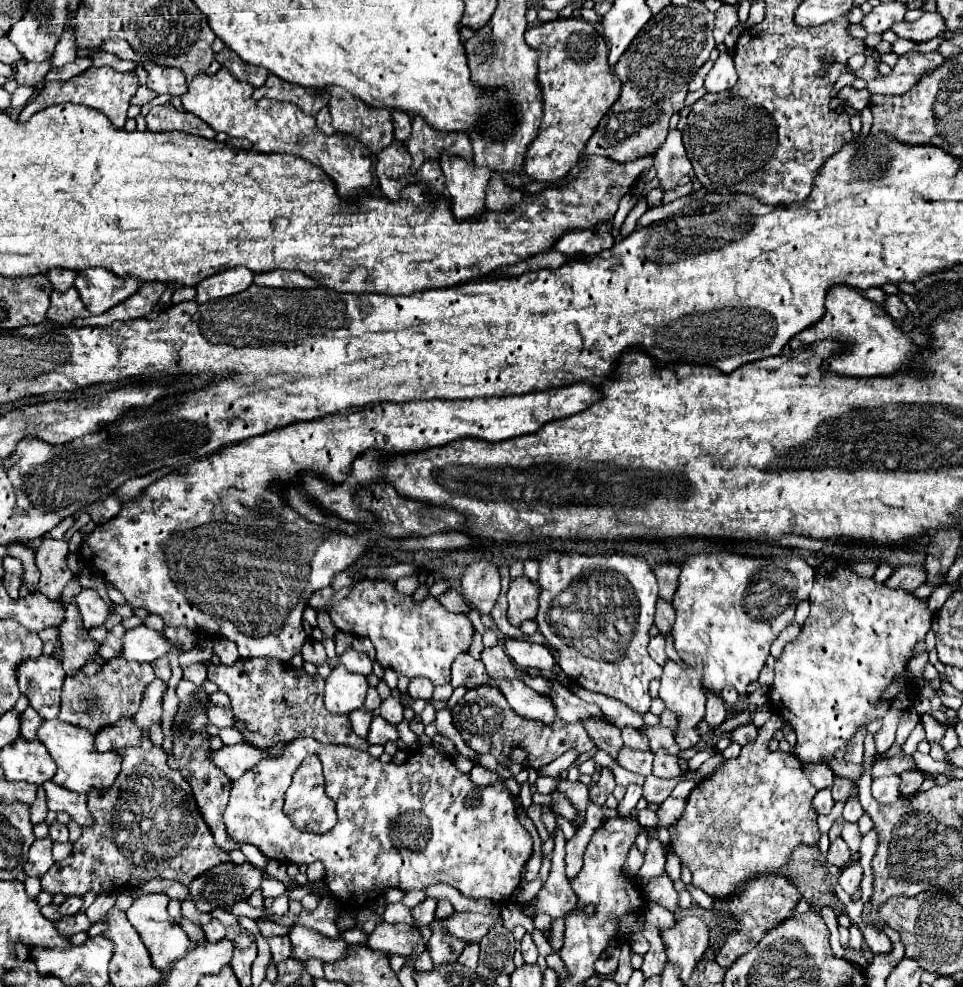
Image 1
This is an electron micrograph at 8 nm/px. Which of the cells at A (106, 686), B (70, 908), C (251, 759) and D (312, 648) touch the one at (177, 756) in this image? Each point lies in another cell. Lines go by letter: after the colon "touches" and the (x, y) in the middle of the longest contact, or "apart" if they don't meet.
A: apart
B: apart
C: touches (219, 767)
D: apart

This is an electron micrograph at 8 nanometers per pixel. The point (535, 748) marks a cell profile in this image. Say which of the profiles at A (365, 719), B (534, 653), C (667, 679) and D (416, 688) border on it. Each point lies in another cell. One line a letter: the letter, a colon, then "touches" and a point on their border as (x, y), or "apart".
A: apart
B: apart
C: apart
D: apart

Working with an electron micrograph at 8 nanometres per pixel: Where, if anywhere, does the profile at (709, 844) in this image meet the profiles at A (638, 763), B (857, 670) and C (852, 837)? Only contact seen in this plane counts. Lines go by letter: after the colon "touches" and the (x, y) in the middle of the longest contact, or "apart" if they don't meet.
A: apart
B: touches (782, 717)
C: apart

